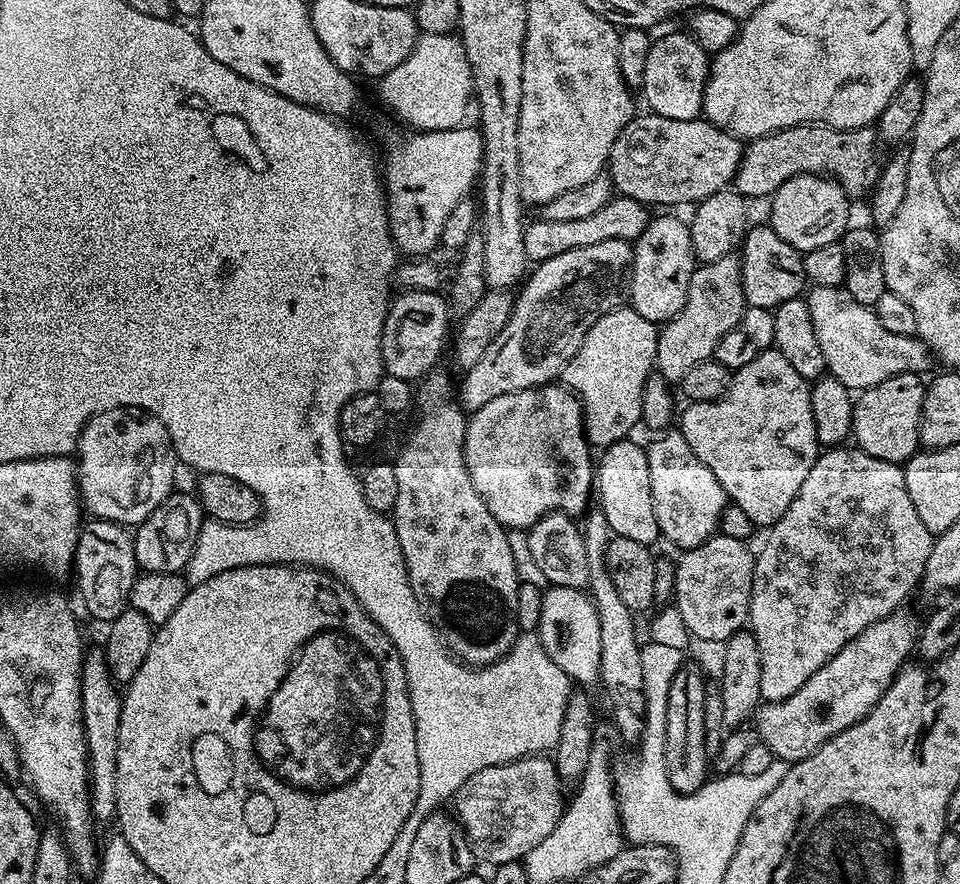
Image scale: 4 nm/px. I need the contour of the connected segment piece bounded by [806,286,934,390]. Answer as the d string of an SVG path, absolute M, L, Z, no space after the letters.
M812 286L807 289L806 299L818 346L822 346L822 358L826 358L827 375L842 382L842 386L863 390L886 382L886 378L894 378L894 374L924 374L934 364L932 351L919 336L890 334L878 322L875 311L862 302L854 302L843 287Z

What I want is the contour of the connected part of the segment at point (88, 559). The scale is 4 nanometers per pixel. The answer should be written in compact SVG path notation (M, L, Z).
M95 518L89 521L80 531L74 561L74 577L76 576L76 584L80 587L85 610L96 620L111 622L129 607L132 587L138 575L134 536L123 524Z

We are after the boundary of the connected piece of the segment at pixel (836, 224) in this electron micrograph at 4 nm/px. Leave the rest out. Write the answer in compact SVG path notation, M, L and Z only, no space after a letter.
M802 174L782 182L778 190L770 197L772 203L772 227L782 238L782 242L790 242L800 253L818 250L818 246L830 246L843 237L849 227L848 203L850 197L847 190L830 176Z

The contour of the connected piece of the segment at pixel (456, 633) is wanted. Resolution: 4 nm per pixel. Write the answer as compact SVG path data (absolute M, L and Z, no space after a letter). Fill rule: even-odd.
M433 370L424 377L418 388L418 412L420 408L420 417L412 424L412 429L408 432L408 437L404 440L404 445L400 448L400 453L394 457L396 473L398 474L398 502L394 502L390 513L392 525L396 527L398 534L398 546L402 546L402 558L408 571L408 581L410 590L414 590L414 598L418 598L418 606L428 615L430 623L436 627L436 634L444 641L445 648L456 657L457 660L469 666L483 666L492 664L495 660L501 660L514 646L516 637L521 635L522 629L516 620L516 611L518 610L518 590L522 583L522 577L516 573L516 556L512 553L512 544L508 541L509 533L503 524L499 524L486 510L486 502L474 490L474 482L470 482L468 467L464 461L464 439L468 429L469 417L465 409L461 408L454 399L454 380L447 376L441 370Z

